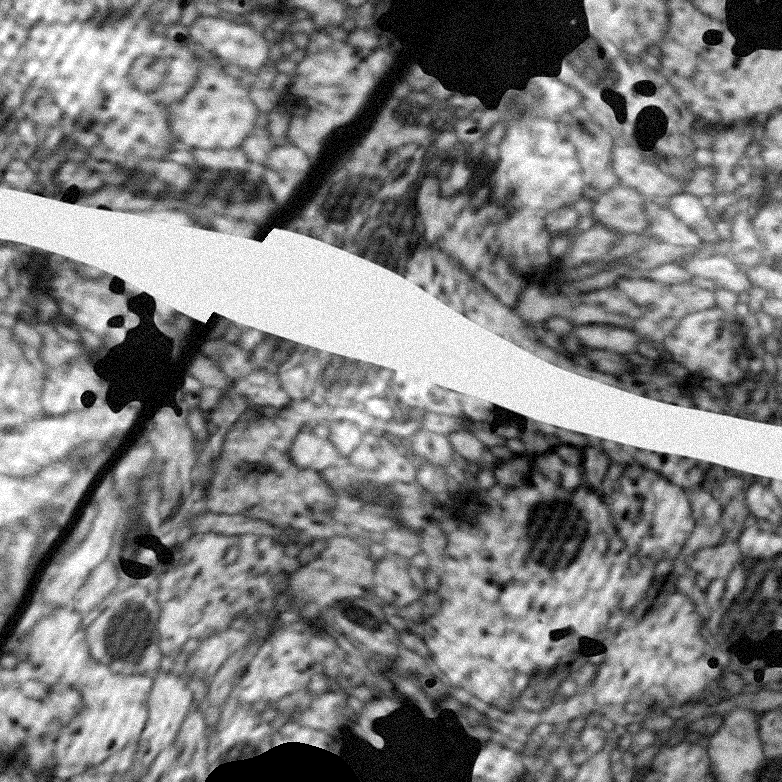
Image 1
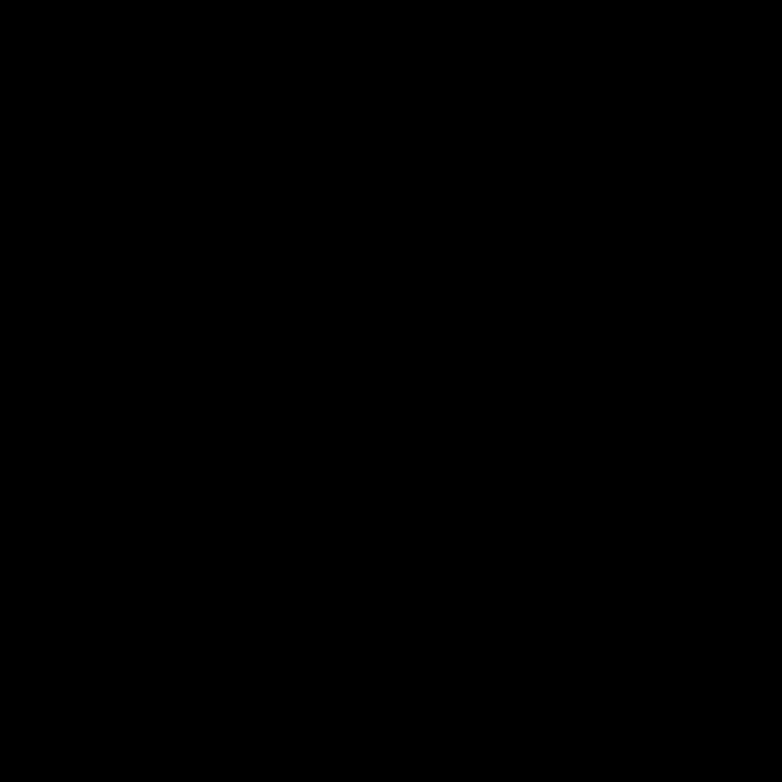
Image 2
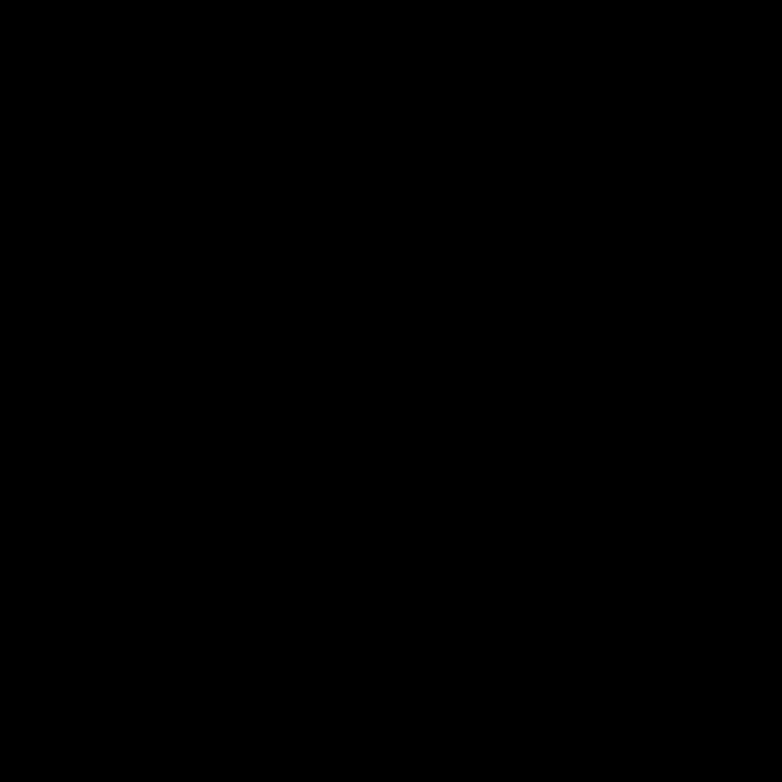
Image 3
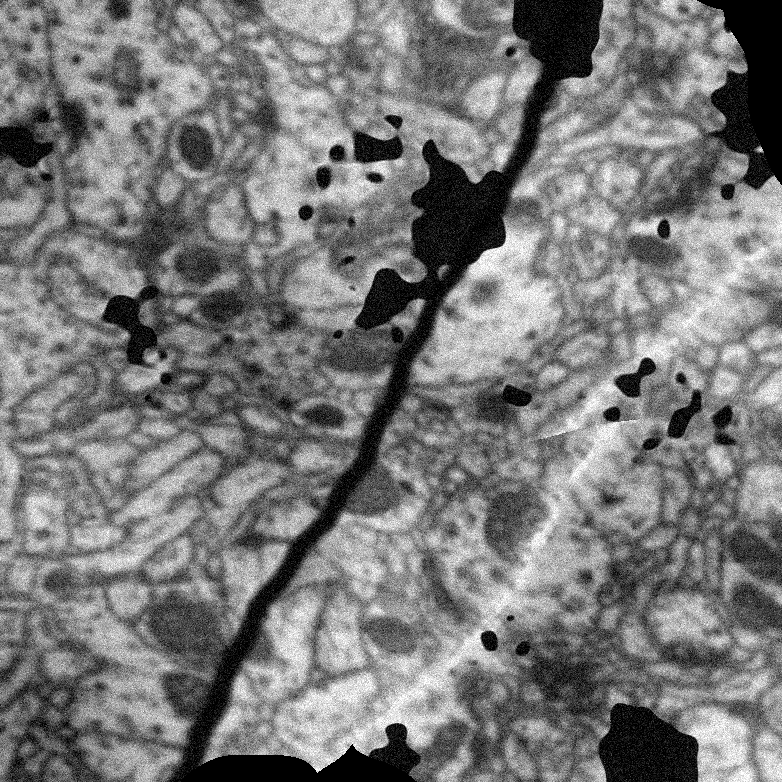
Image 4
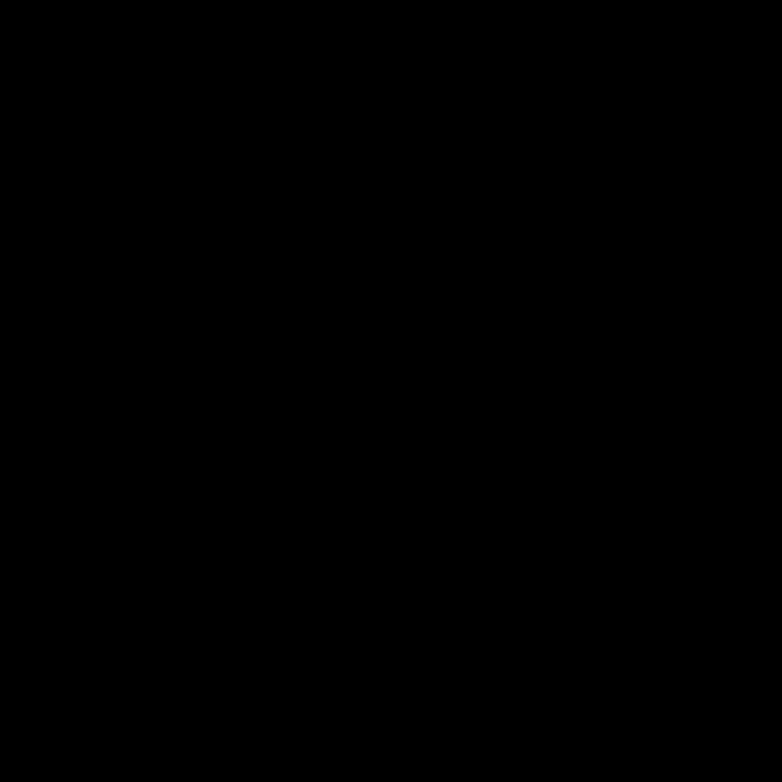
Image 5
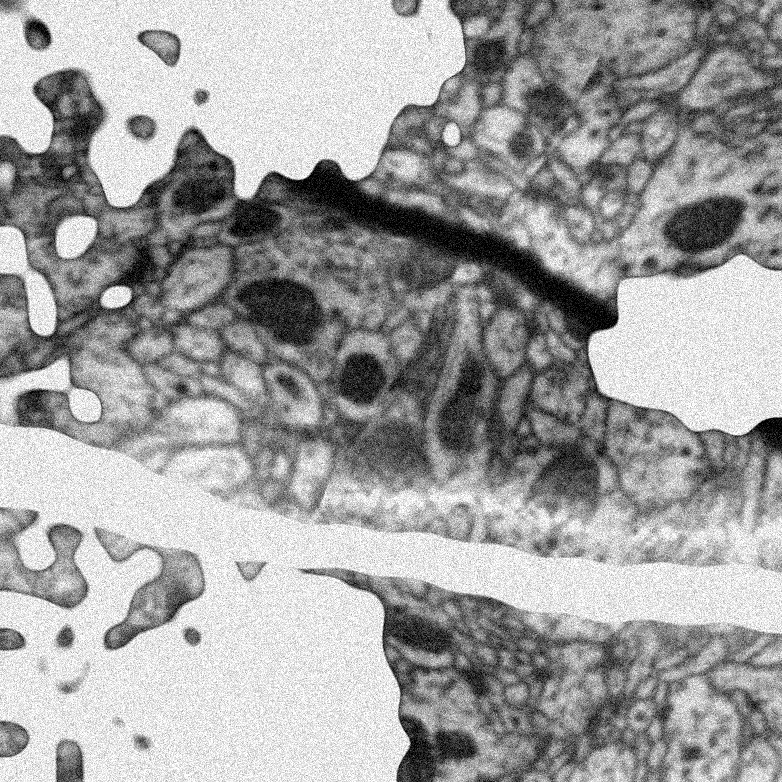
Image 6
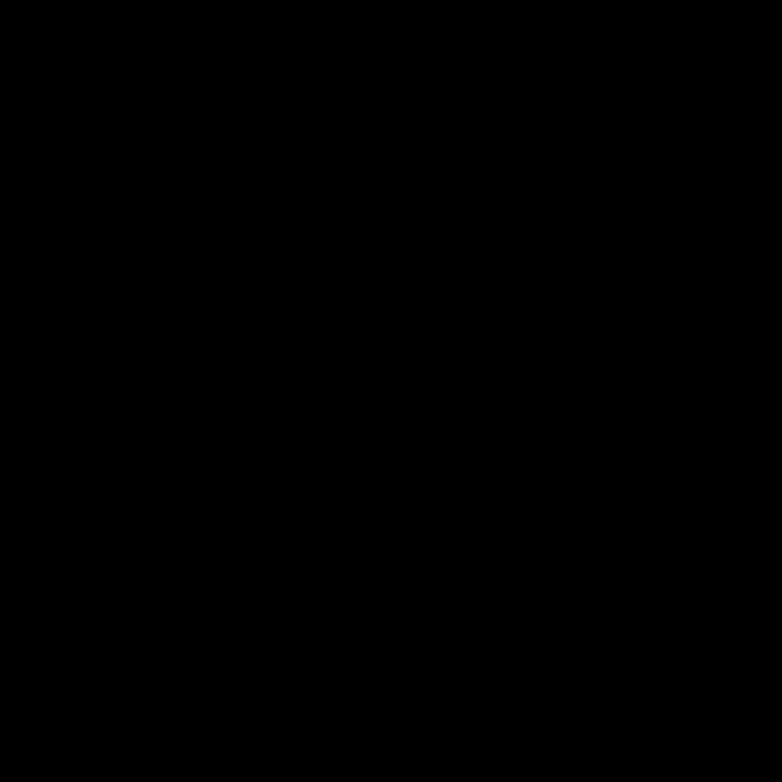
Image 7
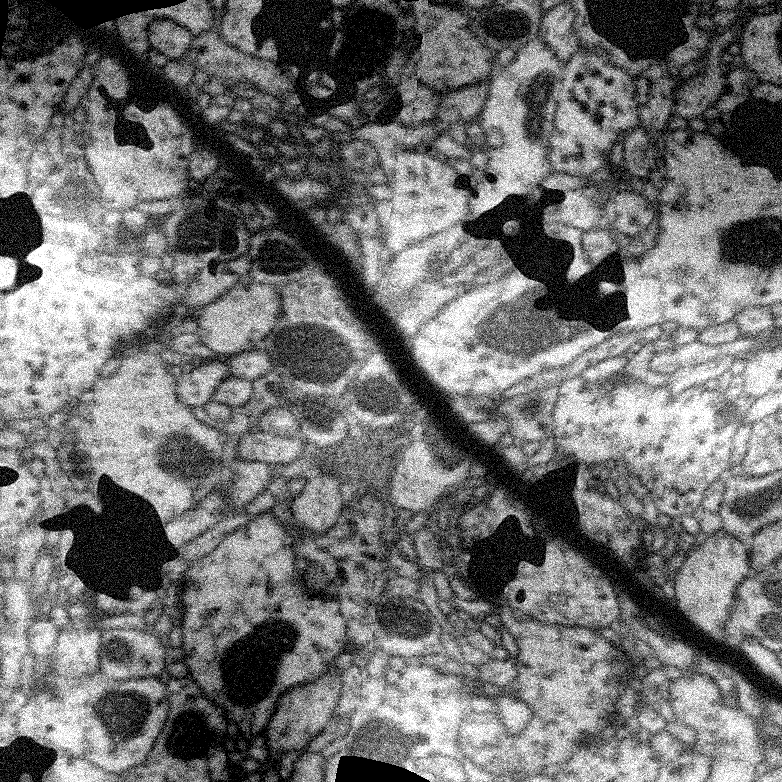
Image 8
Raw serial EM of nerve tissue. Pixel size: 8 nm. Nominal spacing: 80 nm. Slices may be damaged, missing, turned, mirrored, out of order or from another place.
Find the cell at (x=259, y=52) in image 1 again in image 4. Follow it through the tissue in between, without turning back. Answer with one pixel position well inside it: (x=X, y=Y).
(x=190, y=20)

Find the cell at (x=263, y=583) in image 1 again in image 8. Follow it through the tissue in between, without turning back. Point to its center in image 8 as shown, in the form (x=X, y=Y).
(x=248, y=628)

